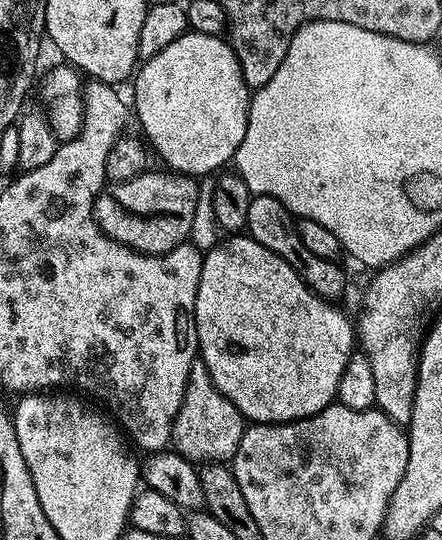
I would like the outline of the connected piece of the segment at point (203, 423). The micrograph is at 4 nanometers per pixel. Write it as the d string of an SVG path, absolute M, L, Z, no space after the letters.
M203 365L193 366L188 374L188 384L178 409L178 417L172 426L172 443L175 450L193 461L228 461L236 454L246 420L240 410L212 383L212 378Z

